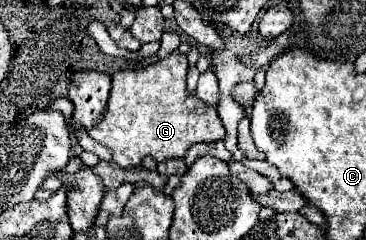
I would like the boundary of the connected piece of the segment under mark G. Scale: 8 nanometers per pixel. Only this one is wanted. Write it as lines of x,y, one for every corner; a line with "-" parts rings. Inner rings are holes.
178,50
146,68
114,72
106,114
88,134
114,152
112,160
118,166
138,166
146,156
152,156
158,162
182,158
192,144
224,138
226,130
216,110
204,106
196,96
186,92
186,72
188,60

